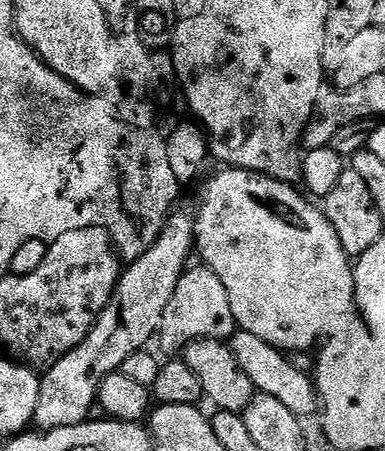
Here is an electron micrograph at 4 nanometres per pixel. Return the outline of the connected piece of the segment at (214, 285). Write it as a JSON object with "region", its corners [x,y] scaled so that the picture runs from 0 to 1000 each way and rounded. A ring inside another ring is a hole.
{"region":[[[535,585],[491,590],[460,625],[457,643],[418,703],[408,754],[434,787],[457,787],[514,752],[571,754],[590,758],[618,732],[603,698],[603,676],[592,665],[592,645],[571,625],[556,599]]]}

